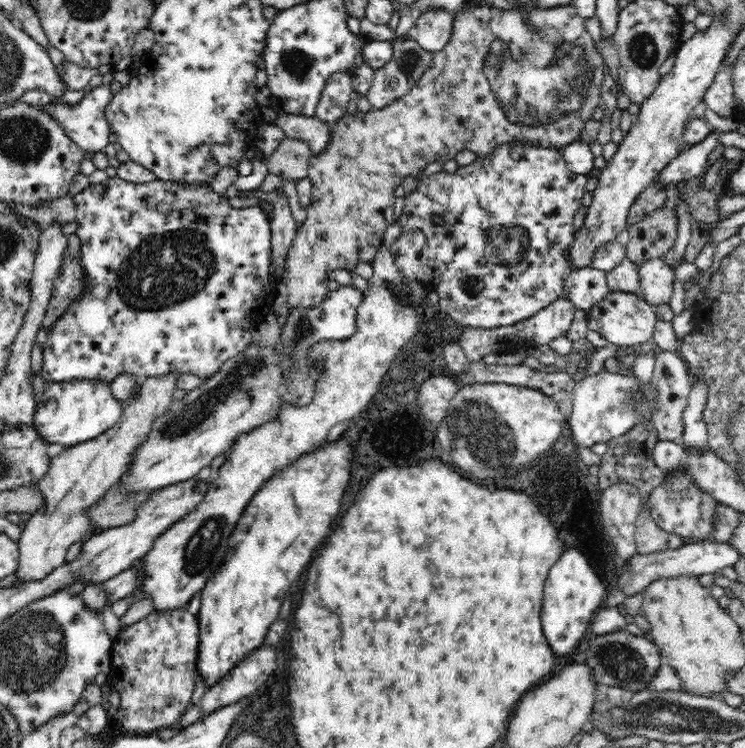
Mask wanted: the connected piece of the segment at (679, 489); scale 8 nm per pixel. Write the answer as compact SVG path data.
M680 468L665 474L664 480L649 494L645 506L656 526L690 544L710 541L716 526L718 504L712 494L696 483L689 468Z

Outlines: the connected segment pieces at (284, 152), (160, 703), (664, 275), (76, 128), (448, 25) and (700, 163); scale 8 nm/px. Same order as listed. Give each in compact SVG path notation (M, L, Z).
M285 137L267 159L267 169L286 181L298 183L308 178L308 166L315 156L308 141Z
M186 607L168 610L154 610L146 617L130 625L124 625L111 648L110 675L113 678L116 692L120 697L118 721L124 729L137 732L151 732L160 728L177 728L180 718L191 708L192 692L199 674L195 662L197 661L198 646L197 615L188 611Z
M655 258L638 264L640 275L640 296L656 308L662 304L670 304L673 286L676 280L674 268Z
M102 83L100 86L94 87L90 92L86 93L83 98L75 103L69 105L60 101L53 101L39 106L56 125L66 132L66 135L78 148L83 151L102 152L104 147L110 143L110 136L108 128L110 125L106 119L106 107L113 97L110 93L110 84Z
M430 7L418 17L415 28L408 34L416 37L422 48L435 53L449 42L453 24L453 12L442 7Z
M712 128L699 143L679 152L660 172L658 181L666 186L702 174L708 167L710 154L718 144L720 144L720 131Z

